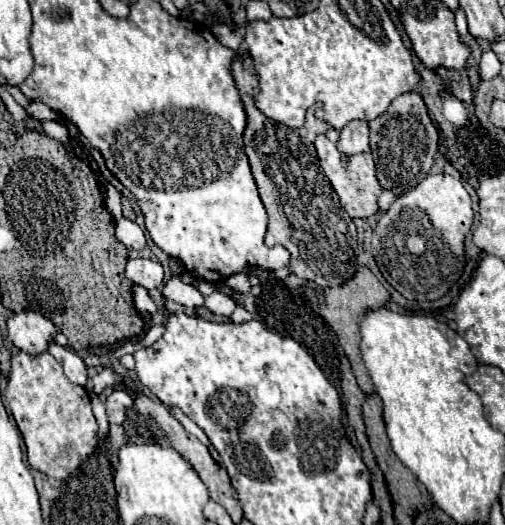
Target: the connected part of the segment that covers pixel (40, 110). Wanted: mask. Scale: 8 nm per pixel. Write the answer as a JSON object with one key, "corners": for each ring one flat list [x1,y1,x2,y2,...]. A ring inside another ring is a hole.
{"corners":[[31,102,27,112,37,120,57,120,59,118,59,114,53,108,49,108,47,104,43,104,43,102]]}

